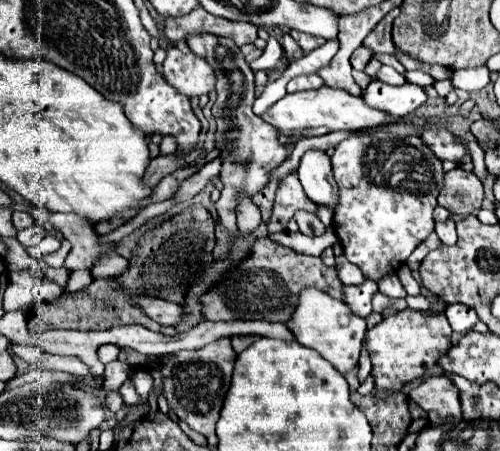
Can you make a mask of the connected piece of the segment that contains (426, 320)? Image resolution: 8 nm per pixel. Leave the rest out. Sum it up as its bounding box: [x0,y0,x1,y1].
[368,309,452,391]

